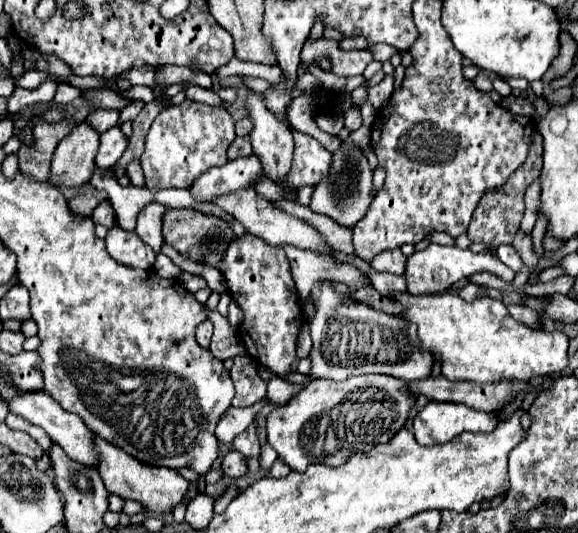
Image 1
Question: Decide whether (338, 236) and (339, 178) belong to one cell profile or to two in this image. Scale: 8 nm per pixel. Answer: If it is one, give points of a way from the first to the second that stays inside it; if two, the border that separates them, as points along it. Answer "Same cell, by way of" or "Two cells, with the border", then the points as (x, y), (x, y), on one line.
Two cells, with the border (310, 206), (310, 209), (312, 209), (312, 211), (328, 215), (328, 217), (335, 219), (336, 223), (340, 223), (340, 225), (345, 225), (351, 228)

